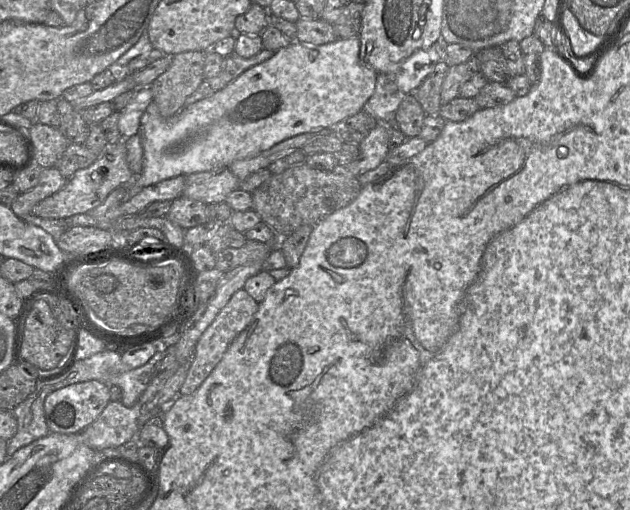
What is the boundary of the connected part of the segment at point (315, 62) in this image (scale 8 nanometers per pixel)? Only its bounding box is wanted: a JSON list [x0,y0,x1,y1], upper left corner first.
[133,36,378,187]

